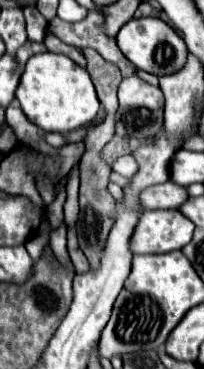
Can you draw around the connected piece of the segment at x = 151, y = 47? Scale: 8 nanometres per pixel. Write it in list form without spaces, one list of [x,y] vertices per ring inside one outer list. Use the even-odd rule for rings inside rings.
[[[132,18],[116,34],[116,44],[120,52],[124,52],[126,58],[138,70],[146,70],[156,76],[168,76],[178,72],[180,66],[186,64],[186,56],[188,56],[188,48],[180,38],[180,34],[160,18],[140,18],[140,20]]]

